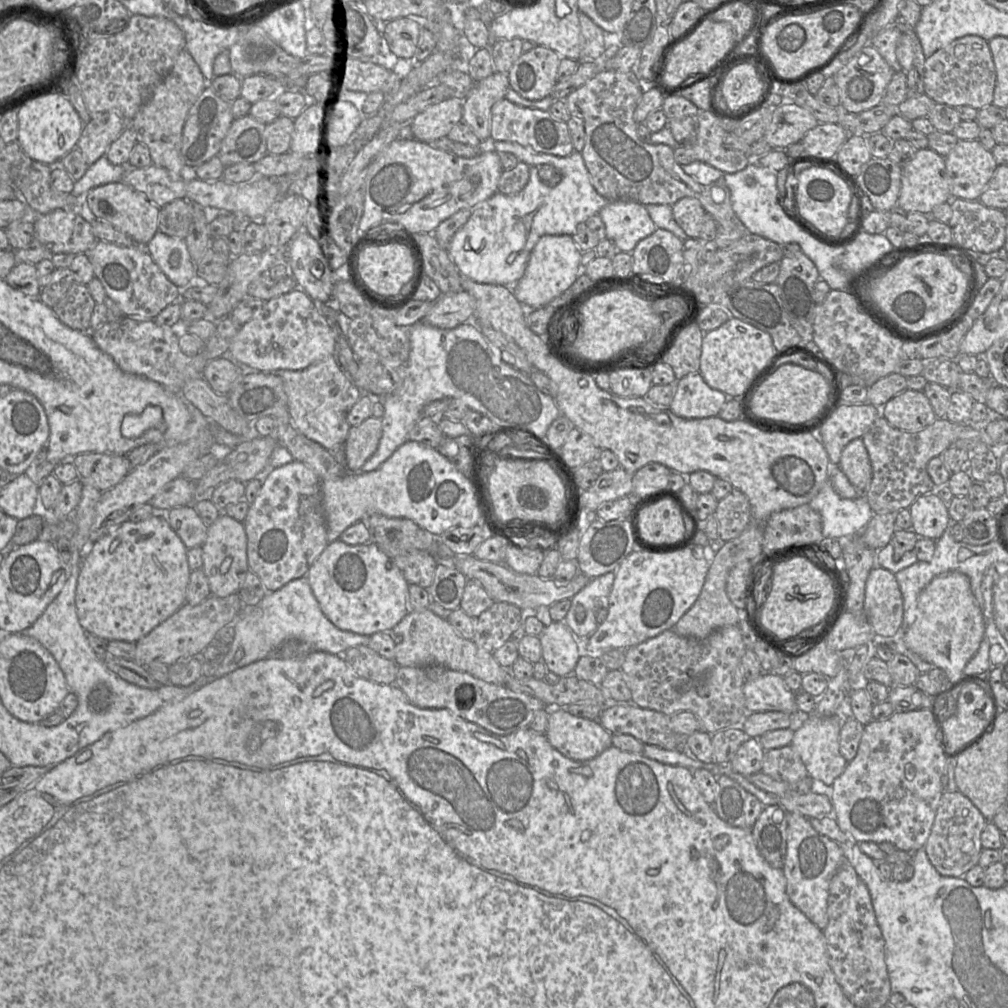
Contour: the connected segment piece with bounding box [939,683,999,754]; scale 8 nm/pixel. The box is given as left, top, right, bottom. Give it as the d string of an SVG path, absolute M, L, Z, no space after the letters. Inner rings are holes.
M981 683L958 688L956 709L941 723L940 744L946 754L985 732L999 712L994 699Z

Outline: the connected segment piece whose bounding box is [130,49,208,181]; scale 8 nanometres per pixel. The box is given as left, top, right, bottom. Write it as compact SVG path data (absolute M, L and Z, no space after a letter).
M183 49L169 73L157 85L151 97L140 107L130 122L138 143L143 143L148 147L152 164L184 181L197 178L196 168L187 167L181 157L183 127L191 107L207 85L206 79L191 54Z

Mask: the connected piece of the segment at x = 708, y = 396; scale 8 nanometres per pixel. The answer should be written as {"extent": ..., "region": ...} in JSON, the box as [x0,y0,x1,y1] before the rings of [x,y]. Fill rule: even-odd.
{"extent":[669,372,728,419],"region":[[[699,372],[689,373],[676,383],[676,393],[669,409],[684,419],[718,416],[728,397],[710,386]]]}

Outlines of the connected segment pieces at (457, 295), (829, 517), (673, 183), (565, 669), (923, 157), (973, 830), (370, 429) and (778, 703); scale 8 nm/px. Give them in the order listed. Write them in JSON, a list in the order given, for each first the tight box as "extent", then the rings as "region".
[{"extent":[424,291,475,329],"region":[[[467,291],[447,293],[433,302],[424,317],[428,325],[440,329],[453,329],[473,320],[475,299]]]},{"extent":[809,478,874,540],"region":[[[829,478],[809,505],[822,517],[825,538],[845,540],[857,536],[874,516],[866,495],[842,498],[834,491]]]},{"extent":[565,70,750,249],"region":[[[603,70],[565,99],[571,117],[579,118],[584,123],[586,136],[581,154],[597,193],[608,202],[635,201],[644,206],[673,205],[684,197],[696,198],[716,222],[714,242],[718,249],[750,234],[734,213],[730,191],[723,181],[708,185],[696,182],[675,161],[673,148],[639,138],[634,112],[645,90],[644,83],[633,70]]]},{"extent":[538,619,580,677],"region":[[[564,619],[545,626],[538,636],[542,646],[542,661],[547,669],[565,677],[575,669],[580,658],[576,637]]]},{"extent":[897,148,952,215],"region":[[[930,148],[918,150],[914,157],[902,166],[901,190],[897,209],[906,213],[920,212],[931,215],[938,205],[949,202],[952,198],[947,183],[945,157]]]},{"extent":[923,792,987,877],"region":[[[961,792],[943,793],[931,833],[923,848],[934,868],[943,876],[963,877],[978,864],[983,849],[981,834],[987,823],[979,809]]]},{"extent":[344,417,382,472],"region":[[[370,417],[357,426],[351,426],[344,443],[345,468],[348,472],[360,472],[365,462],[376,452],[382,436],[382,418]]]},{"extent":[743,672,798,713],"region":[[[762,672],[757,678],[743,685],[748,713],[780,711],[798,713],[796,693],[785,684],[784,677]]]}]

